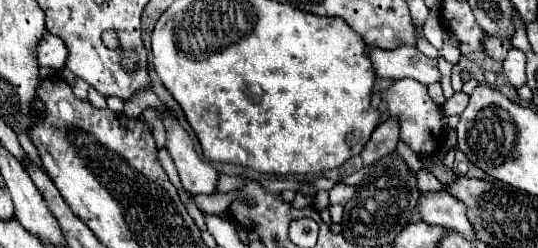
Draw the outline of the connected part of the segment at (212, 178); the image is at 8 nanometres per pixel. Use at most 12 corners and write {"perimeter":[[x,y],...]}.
{"perimeter":[[162,114],[166,150],[190,194],[216,194],[220,174],[196,154],[188,132]]}

